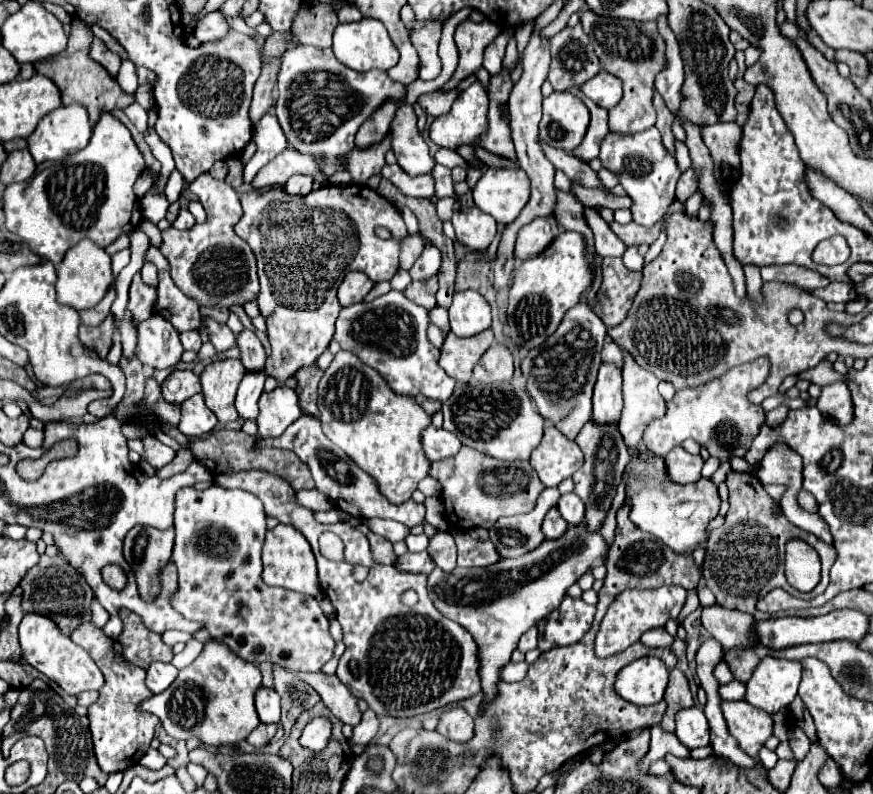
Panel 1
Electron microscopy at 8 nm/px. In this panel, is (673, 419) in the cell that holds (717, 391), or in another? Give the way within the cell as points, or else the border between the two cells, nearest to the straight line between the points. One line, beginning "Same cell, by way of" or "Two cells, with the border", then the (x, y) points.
Same cell, by way of (696, 405)

